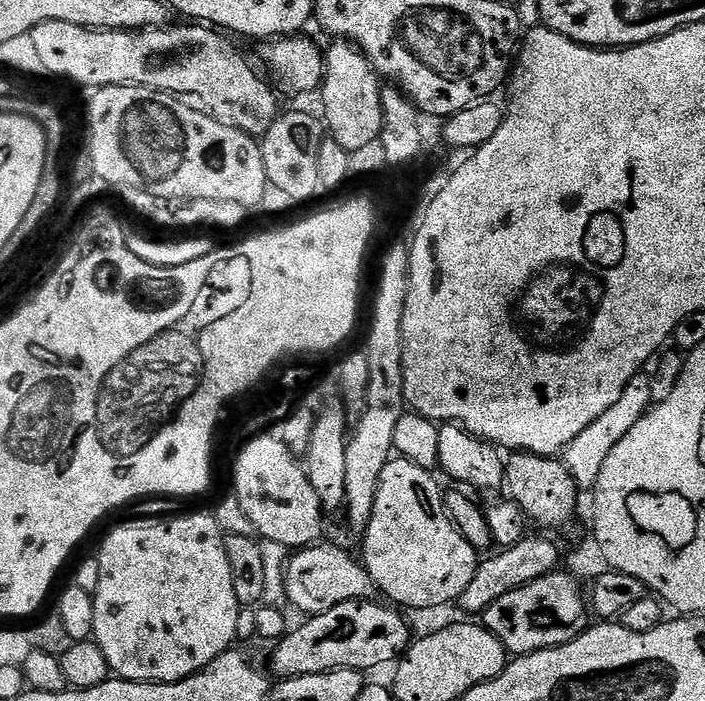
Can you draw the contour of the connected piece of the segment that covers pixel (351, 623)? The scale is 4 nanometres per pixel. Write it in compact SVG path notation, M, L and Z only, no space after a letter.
M375 599L344 601L325 613L305 619L305 624L298 625L296 629L293 627L287 635L275 641L271 675L289 680L302 674L322 674L339 668L369 670L383 664L395 665L408 651L414 635L404 621L403 611L387 603L376 603Z

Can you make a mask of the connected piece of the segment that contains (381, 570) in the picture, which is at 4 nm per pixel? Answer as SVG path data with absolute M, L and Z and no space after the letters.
M399 458L389 460L378 478L378 494L374 498L376 515L370 518L368 527L363 529L362 532L362 536L364 536L363 568L373 580L379 595L389 596L389 598L384 598L387 598L393 605L399 606L404 610L409 610L408 608L440 608L443 604L450 603L451 600L452 603L459 601L460 595L466 590L466 586L470 586L470 578L474 578L478 567L478 553L476 549L470 546L470 542L466 542L466 538L456 528L456 523L452 520L452 517L448 515L448 511L444 505L444 492L442 491L442 487L440 488L439 482L432 476L435 475L433 475L429 469L423 468L422 466L414 466L414 462L410 462L409 460L401 460Z

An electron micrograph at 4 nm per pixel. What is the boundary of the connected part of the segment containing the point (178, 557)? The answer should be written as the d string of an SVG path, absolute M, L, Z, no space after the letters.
M215 515L176 516L173 520L136 520L133 524L124 524L116 528L100 544L98 559L101 566L101 577L98 588L93 595L94 602L94 643L106 654L109 669L121 680L136 680L139 684L176 684L204 671L223 652L229 651L236 640L236 631L240 628L242 606L238 594L234 594L234 578L230 578L230 562L226 559L224 537L226 533L220 528Z

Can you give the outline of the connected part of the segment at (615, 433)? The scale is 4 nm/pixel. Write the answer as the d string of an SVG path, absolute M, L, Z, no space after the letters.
M637 374L626 386L622 398L618 398L618 402L610 406L610 410L606 410L602 418L598 418L598 422L590 422L590 426L586 426L586 430L582 430L582 434L564 449L562 453L564 465L570 470L570 474L581 489L595 489L598 474L602 474L602 462L606 462L610 450L614 450L614 446L618 446L618 442L622 442L622 438L630 434L630 429L648 413L649 408L653 407L652 376L644 375Z

